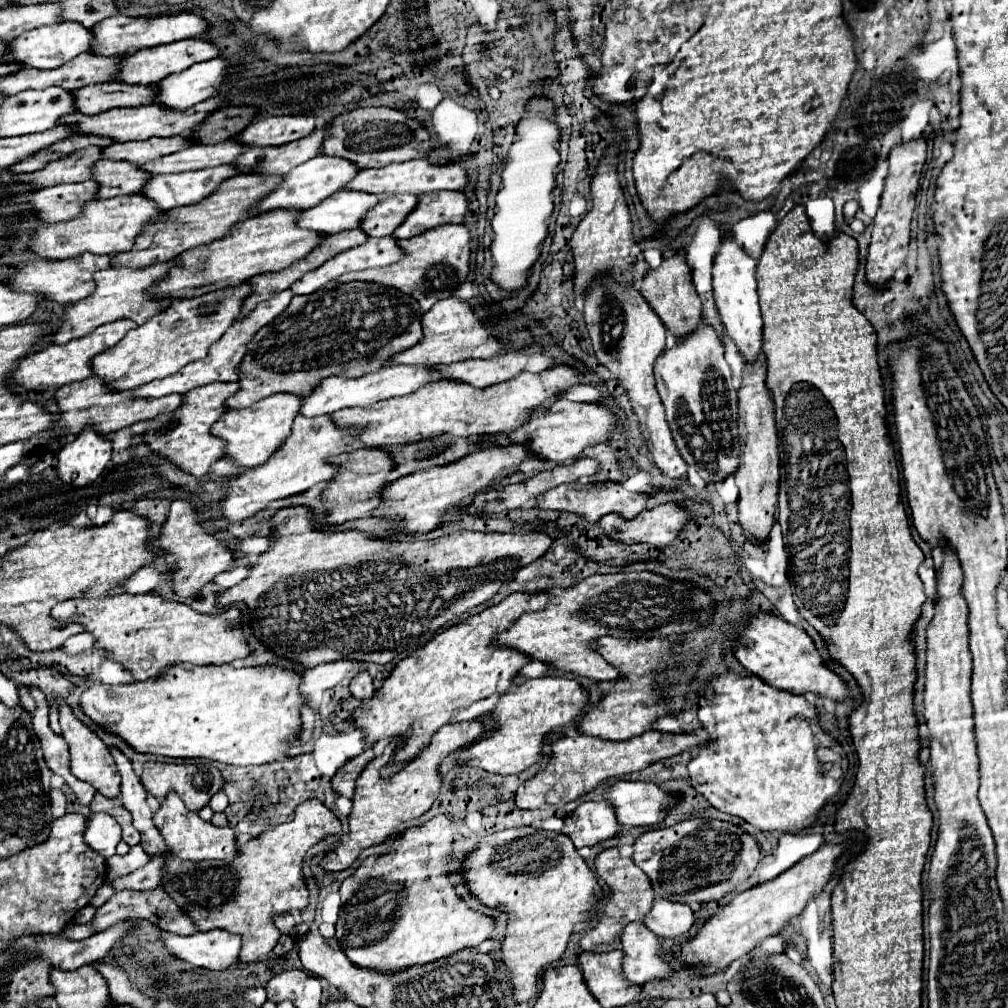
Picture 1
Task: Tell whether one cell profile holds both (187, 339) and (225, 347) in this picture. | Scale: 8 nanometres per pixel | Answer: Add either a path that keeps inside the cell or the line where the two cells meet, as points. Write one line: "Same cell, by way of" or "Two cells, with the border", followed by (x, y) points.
Two cells, with the border (183, 367), (187, 366), (190, 362), (204, 359), (208, 355), (208, 348), (214, 342), (217, 342), (235, 322)

